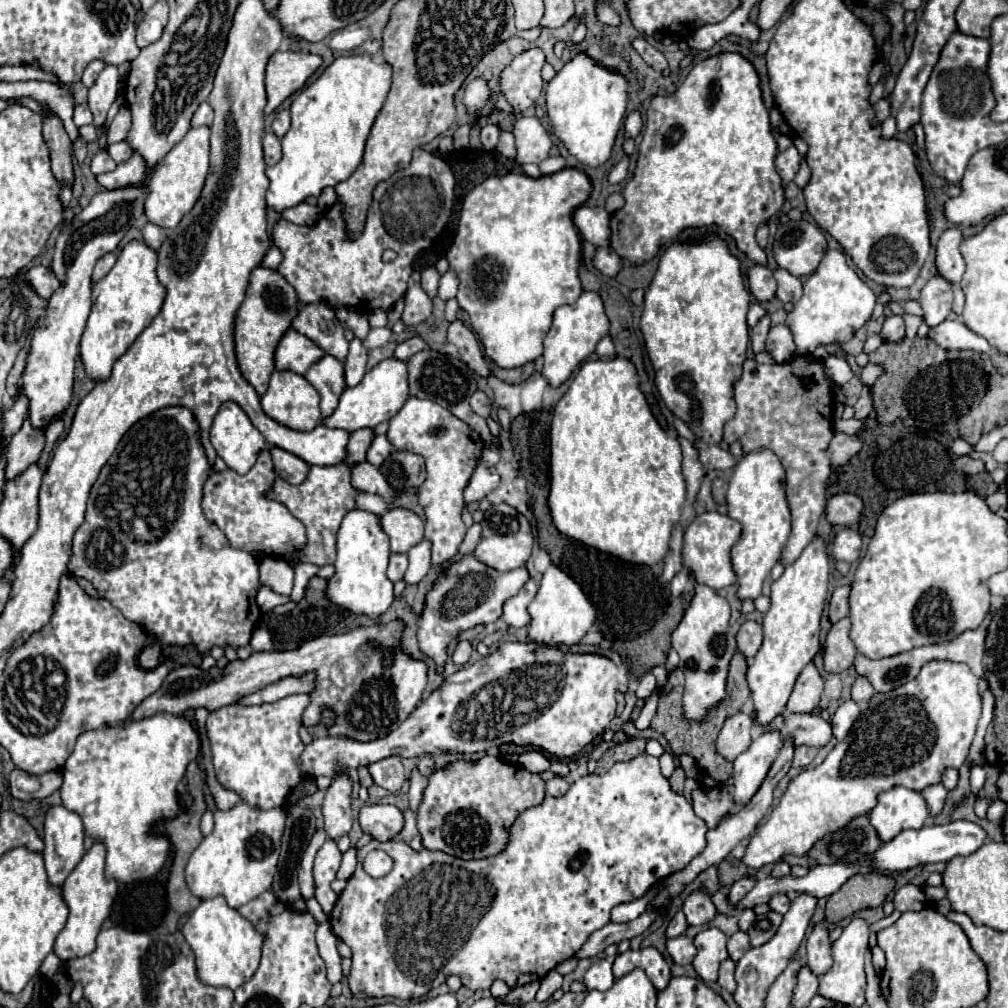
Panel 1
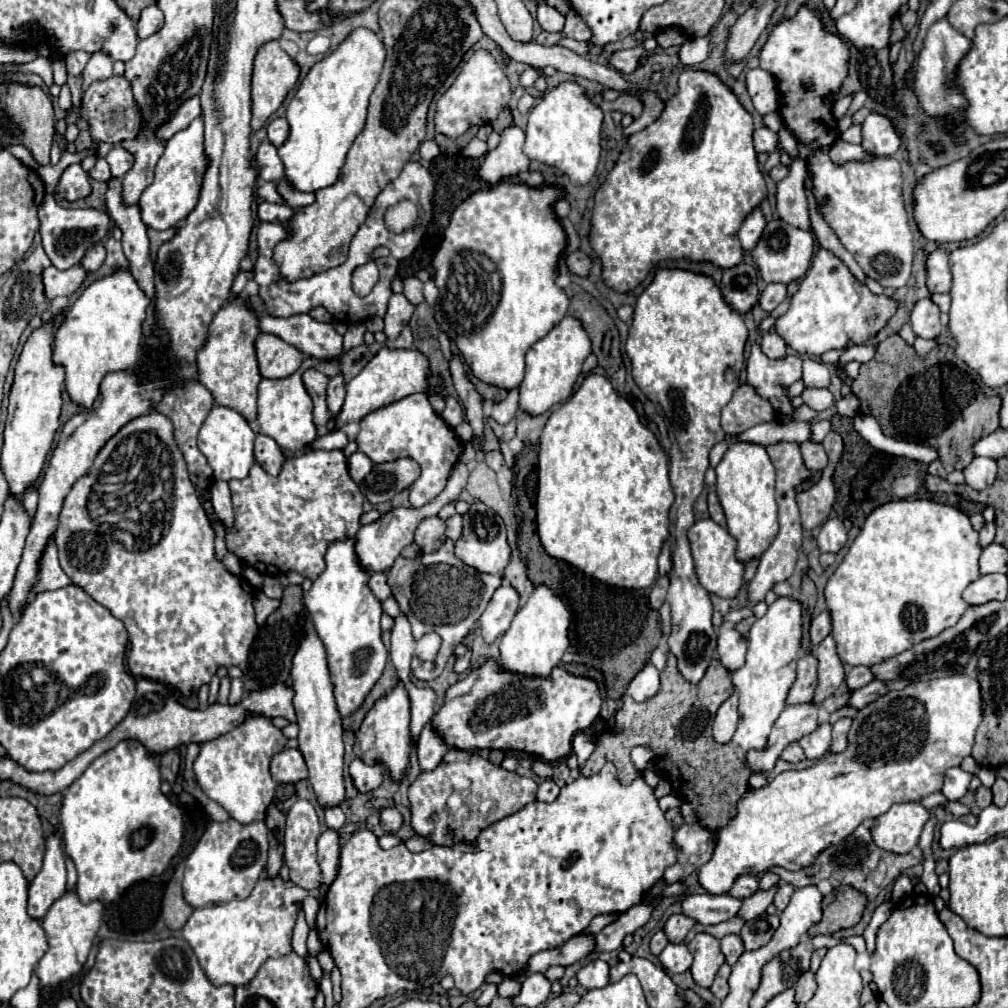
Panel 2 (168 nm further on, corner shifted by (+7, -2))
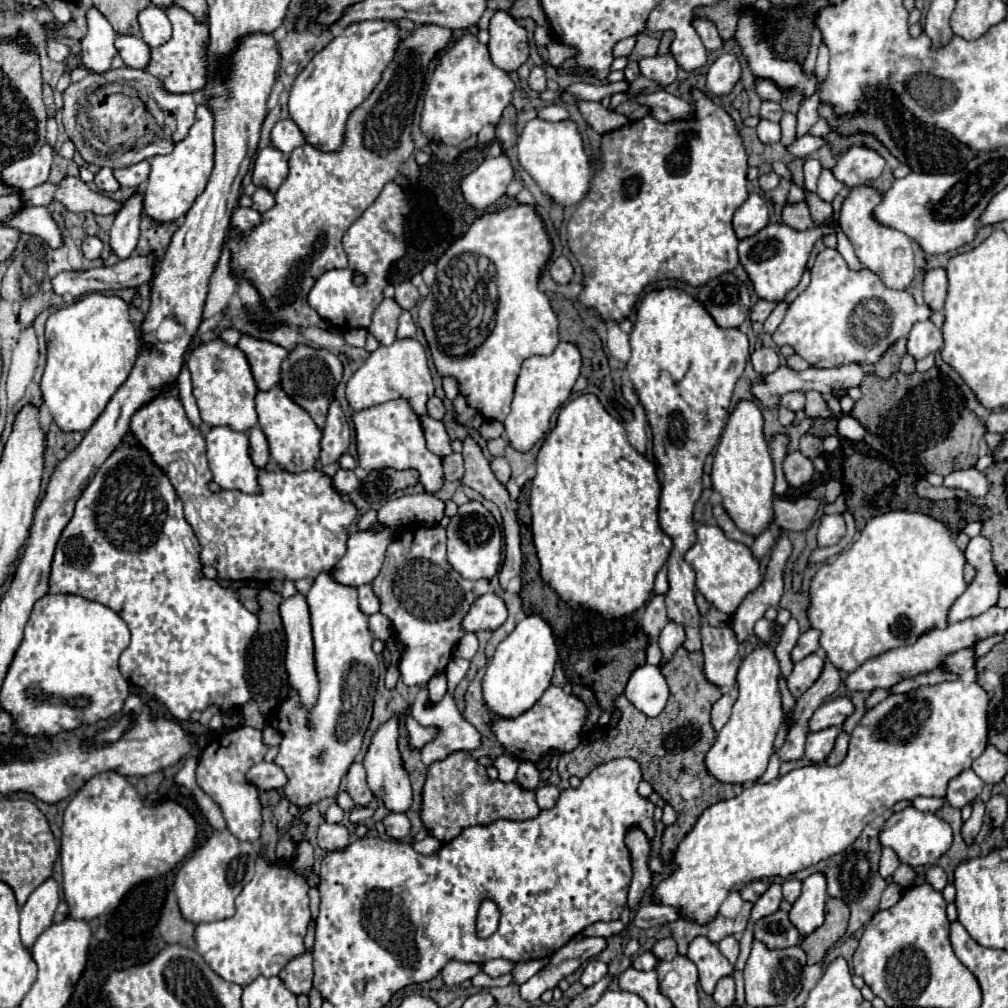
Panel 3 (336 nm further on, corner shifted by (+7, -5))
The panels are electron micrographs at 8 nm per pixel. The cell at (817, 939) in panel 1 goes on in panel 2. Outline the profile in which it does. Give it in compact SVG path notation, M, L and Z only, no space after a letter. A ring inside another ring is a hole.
M805 971L805 975L801 975L801 979L795 983L797 1003L803 1007L803 1005L813 997L813 991L815 991L815 989L817 989L815 973L813 973L813 971Z

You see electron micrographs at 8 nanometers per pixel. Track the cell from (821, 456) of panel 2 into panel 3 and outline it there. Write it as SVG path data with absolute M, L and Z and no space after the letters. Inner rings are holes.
M801 452L787 454L787 458L783 462L783 474L785 474L785 480L789 486L799 488L801 484L811 480L813 472L815 472L815 468L807 456L803 456Z

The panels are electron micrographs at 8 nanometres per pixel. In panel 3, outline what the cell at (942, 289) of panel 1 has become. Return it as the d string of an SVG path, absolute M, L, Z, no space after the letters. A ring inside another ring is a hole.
M931 320L913 324L907 338L907 354L913 356L915 362L929 354L935 354L937 350L941 350L941 346L943 346L943 334Z

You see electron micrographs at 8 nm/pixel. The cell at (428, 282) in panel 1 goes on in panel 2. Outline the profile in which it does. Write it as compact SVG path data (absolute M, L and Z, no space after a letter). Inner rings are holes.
M409 277L403 281L403 295L413 303L419 305L423 301L423 283L417 277Z

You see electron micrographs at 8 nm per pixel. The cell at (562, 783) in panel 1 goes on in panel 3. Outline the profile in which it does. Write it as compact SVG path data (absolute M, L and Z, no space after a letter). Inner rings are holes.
M543 784L541 788L537 788L535 794L537 794L539 808L553 808L559 798L559 788L553 784Z

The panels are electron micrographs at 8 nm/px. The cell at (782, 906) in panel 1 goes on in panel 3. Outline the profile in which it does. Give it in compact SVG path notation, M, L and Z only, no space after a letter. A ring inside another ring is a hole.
M787 880L785 884L783 884L783 898L787 900L787 902L795 902L797 898L799 898L799 894L801 894L801 882L799 880Z

